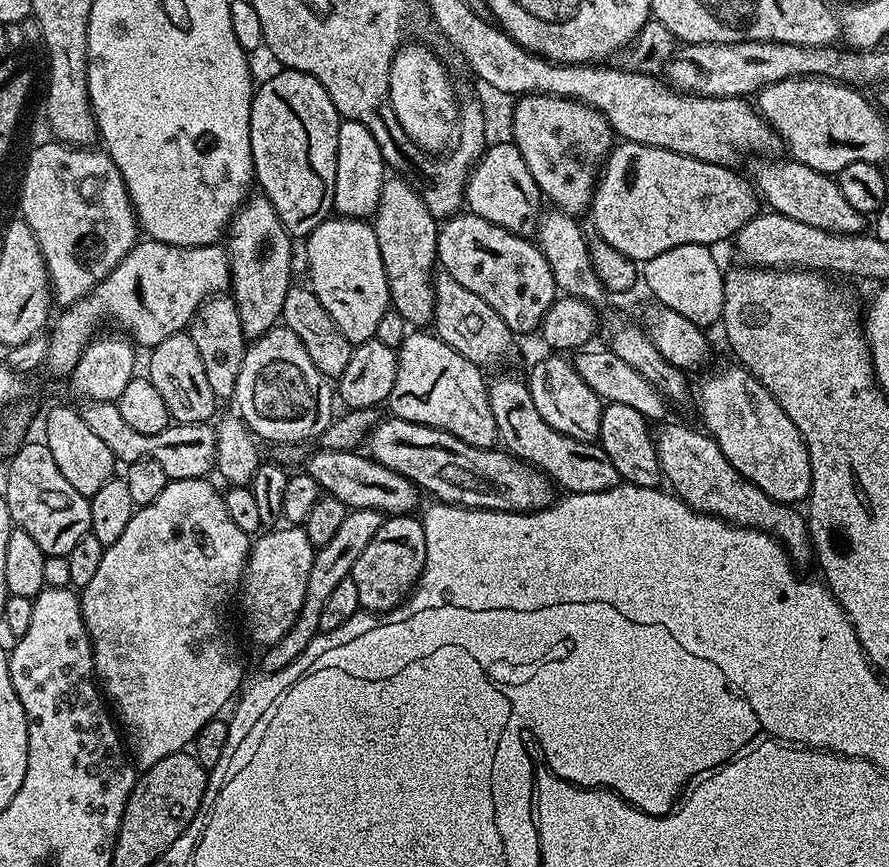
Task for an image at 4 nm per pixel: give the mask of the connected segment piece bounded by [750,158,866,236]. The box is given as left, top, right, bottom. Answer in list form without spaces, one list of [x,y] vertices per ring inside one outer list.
[[[791,158],[783,159],[761,159],[764,161],[750,173],[750,179],[761,201],[771,211],[786,218],[794,218],[794,222],[806,222],[806,226],[818,226],[818,230],[834,234],[855,236],[865,231],[865,213],[854,210],[854,206],[846,202],[842,190],[829,173],[819,172]]]

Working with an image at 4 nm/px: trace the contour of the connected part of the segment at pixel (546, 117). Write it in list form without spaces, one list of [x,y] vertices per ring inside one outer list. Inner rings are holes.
[[[524,94],[515,101],[512,108],[511,143],[518,146],[526,166],[530,166],[530,174],[534,174],[534,182],[540,188],[540,195],[548,200],[553,209],[569,214],[587,213],[592,203],[592,193],[598,179],[592,173],[592,167],[599,165],[614,147],[614,133],[608,119],[597,108],[591,108],[580,100],[568,100],[564,96],[542,96]]]

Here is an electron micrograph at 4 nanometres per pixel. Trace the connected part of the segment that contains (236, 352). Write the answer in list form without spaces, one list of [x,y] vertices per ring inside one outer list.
[[[221,294],[203,300],[193,314],[187,326],[187,334],[194,338],[194,346],[198,346],[198,354],[202,358],[202,366],[206,369],[206,378],[218,398],[235,397],[238,386],[238,370],[242,370],[242,358],[246,341],[242,334],[242,318],[238,318],[238,306],[231,295]]]

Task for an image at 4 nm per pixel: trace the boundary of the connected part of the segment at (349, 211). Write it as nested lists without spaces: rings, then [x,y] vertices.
[[[341,119],[334,174],[333,209],[339,215],[350,216],[353,220],[371,217],[380,201],[385,179],[386,165],[382,158],[382,150],[378,150],[378,142],[374,142],[374,134],[370,134],[370,130],[362,126],[362,122]]]

